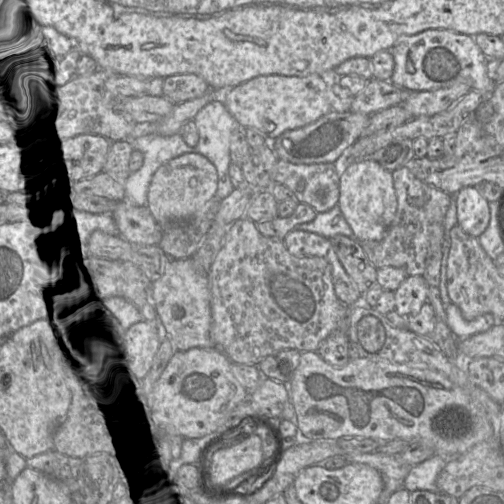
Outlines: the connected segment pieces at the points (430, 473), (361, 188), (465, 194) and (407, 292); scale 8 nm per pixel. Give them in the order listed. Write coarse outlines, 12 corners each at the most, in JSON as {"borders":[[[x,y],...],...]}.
{"borders":[[[433,455],[412,466],[403,487],[440,492],[436,480],[446,462]],[[373,159],[340,173],[337,205],[357,241],[381,240],[397,211]],[[474,186],[455,198],[457,225],[478,238],[489,225],[490,202]],[[407,276],[395,295],[395,310],[407,318],[428,299],[423,276]]]}

